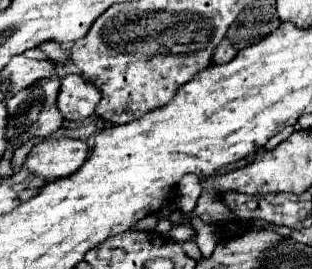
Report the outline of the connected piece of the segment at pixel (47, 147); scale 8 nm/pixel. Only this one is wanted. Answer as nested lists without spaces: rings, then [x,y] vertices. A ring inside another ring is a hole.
[[[44,139],[38,143],[24,161],[24,169],[32,175],[42,175],[48,181],[74,173],[88,157],[88,143],[78,139]]]

